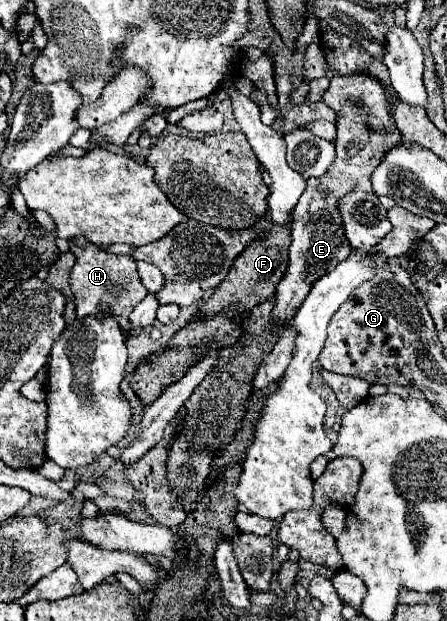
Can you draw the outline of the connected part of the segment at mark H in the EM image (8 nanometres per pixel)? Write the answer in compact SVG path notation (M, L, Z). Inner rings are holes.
M70 243L70 251L76 255L76 263L72 267L68 283L70 283L72 295L74 295L78 319L84 319L90 315L100 317L102 315L100 303L104 303L108 307L108 311L112 313L112 317L116 319L116 323L122 327L122 331L128 333L132 329L130 313L148 295L148 289L144 287L144 283L140 281L140 275L136 271L136 261L130 255L110 253L94 243L88 243L84 247Z

